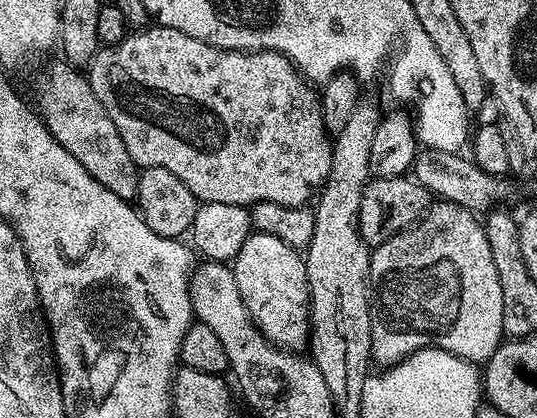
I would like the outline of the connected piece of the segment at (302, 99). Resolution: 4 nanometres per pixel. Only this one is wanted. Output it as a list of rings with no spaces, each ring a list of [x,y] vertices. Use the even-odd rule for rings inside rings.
[[[154,24],[152,27],[130,32],[118,45],[98,48],[88,63],[87,76],[91,91],[95,91],[95,99],[99,99],[99,103],[103,103],[103,111],[111,115],[111,123],[115,123],[119,131],[123,147],[127,147],[127,155],[131,155],[131,159],[141,169],[163,167],[163,171],[171,171],[171,175],[187,183],[198,202],[235,203],[252,207],[266,201],[281,205],[284,209],[299,209],[308,206],[325,186],[325,180],[331,171],[333,147],[331,134],[325,128],[318,90],[301,76],[301,72],[289,58],[276,53],[274,49],[258,49],[255,53],[243,53],[240,49],[220,49],[211,43],[203,43],[203,39],[191,39],[191,35],[183,35],[183,31]]]

